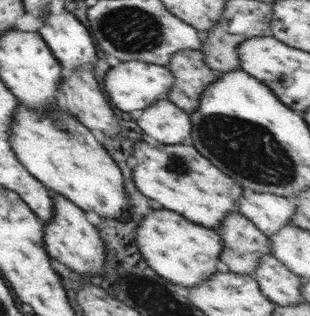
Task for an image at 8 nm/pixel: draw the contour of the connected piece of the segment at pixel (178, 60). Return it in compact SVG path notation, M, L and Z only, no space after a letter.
M182 49L175 52L170 57L168 68L175 81L170 87L172 90L168 93L167 99L188 114L198 108L202 91L222 74L219 70L211 69L203 61L200 50Z

